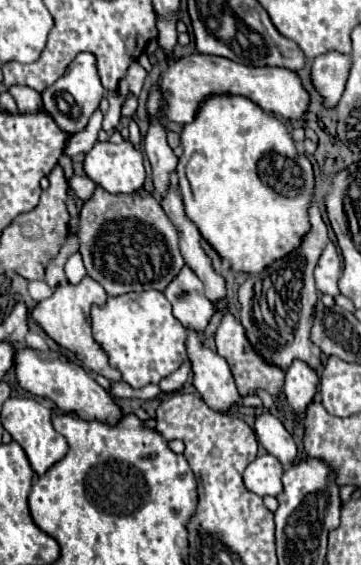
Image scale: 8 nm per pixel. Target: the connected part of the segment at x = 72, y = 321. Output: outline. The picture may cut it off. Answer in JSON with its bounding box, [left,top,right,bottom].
[33,277,121,381]

